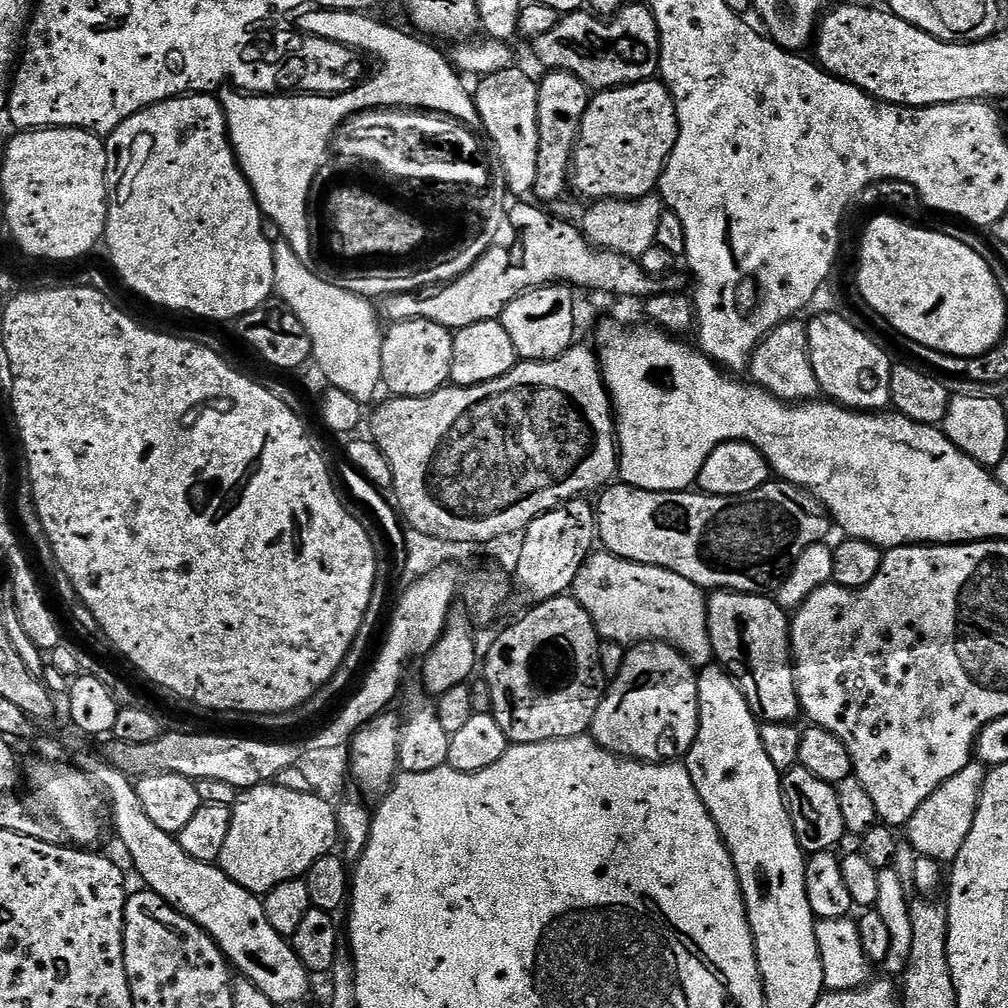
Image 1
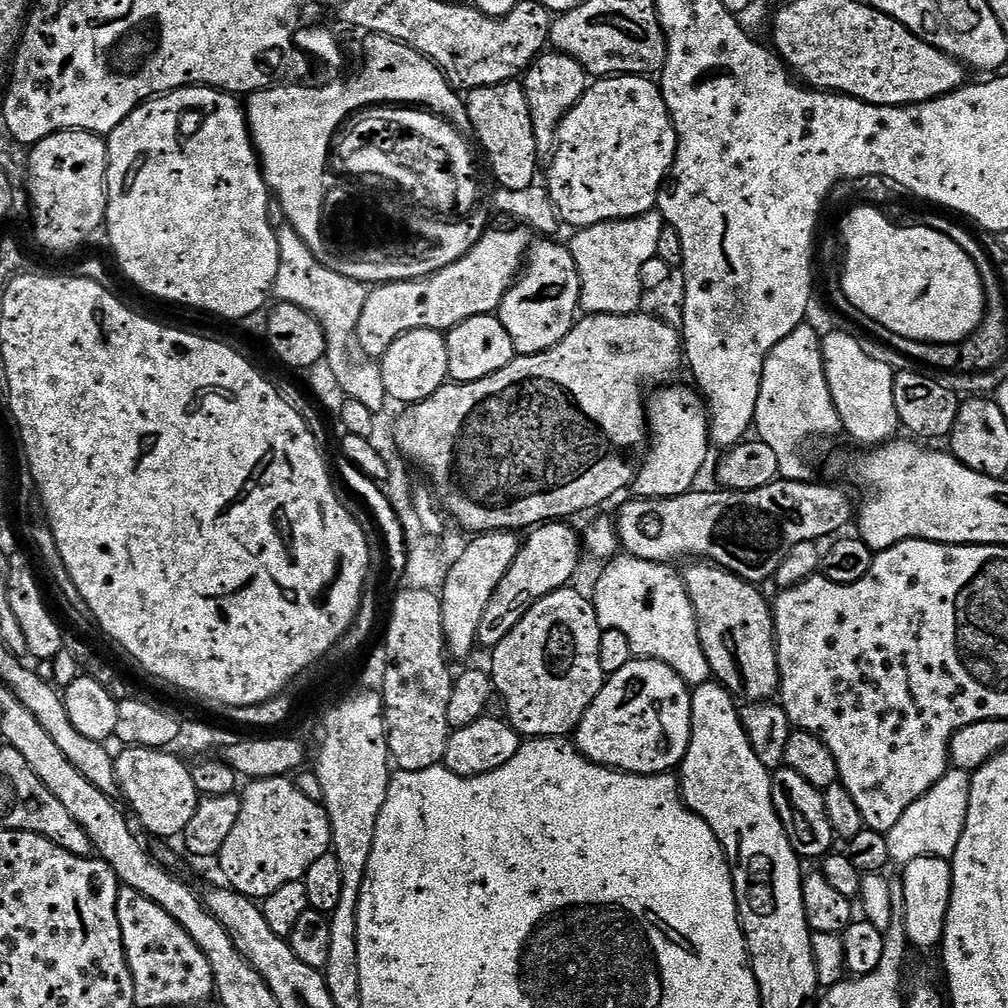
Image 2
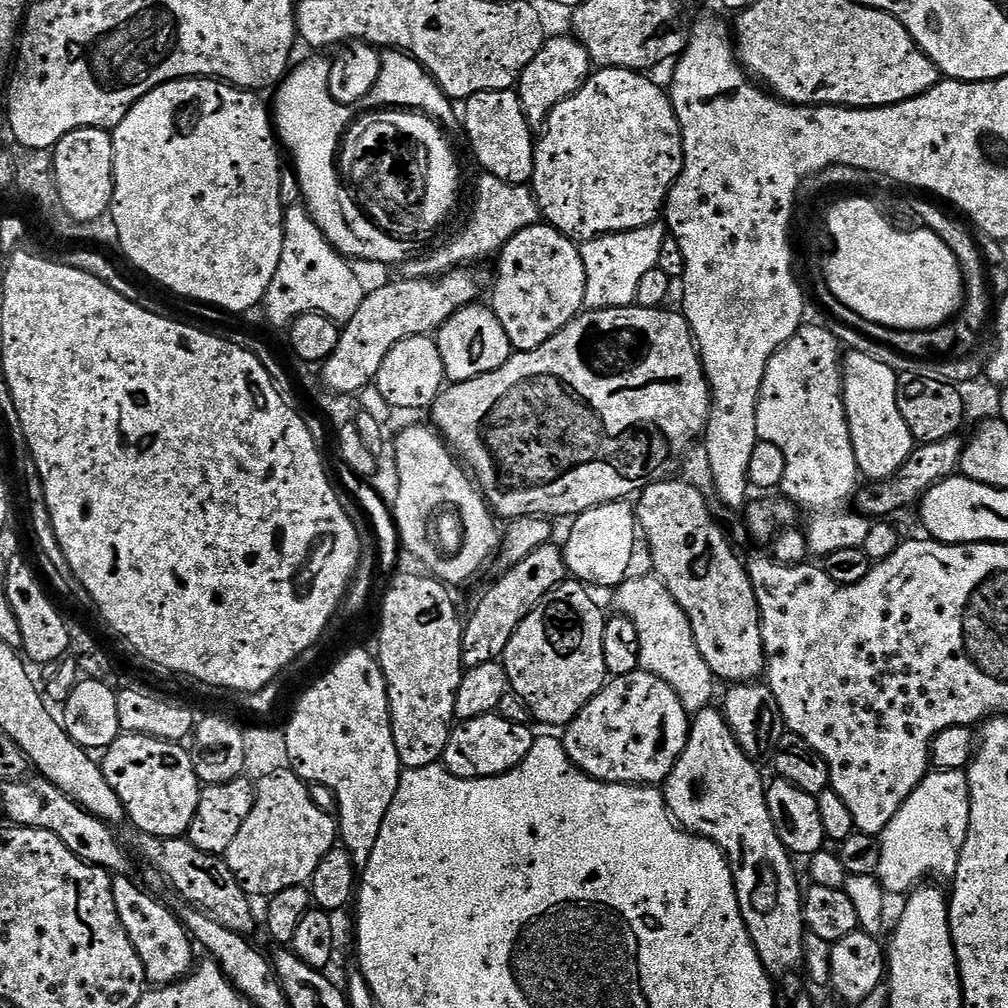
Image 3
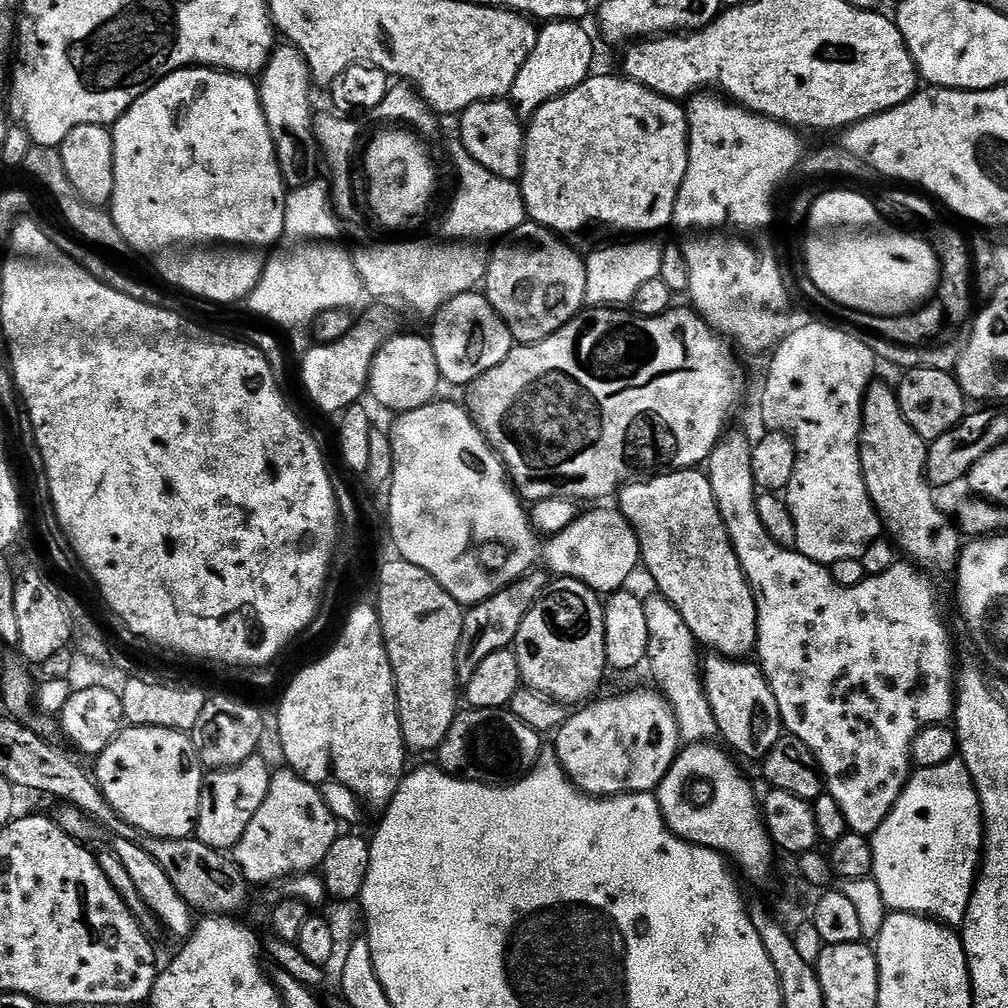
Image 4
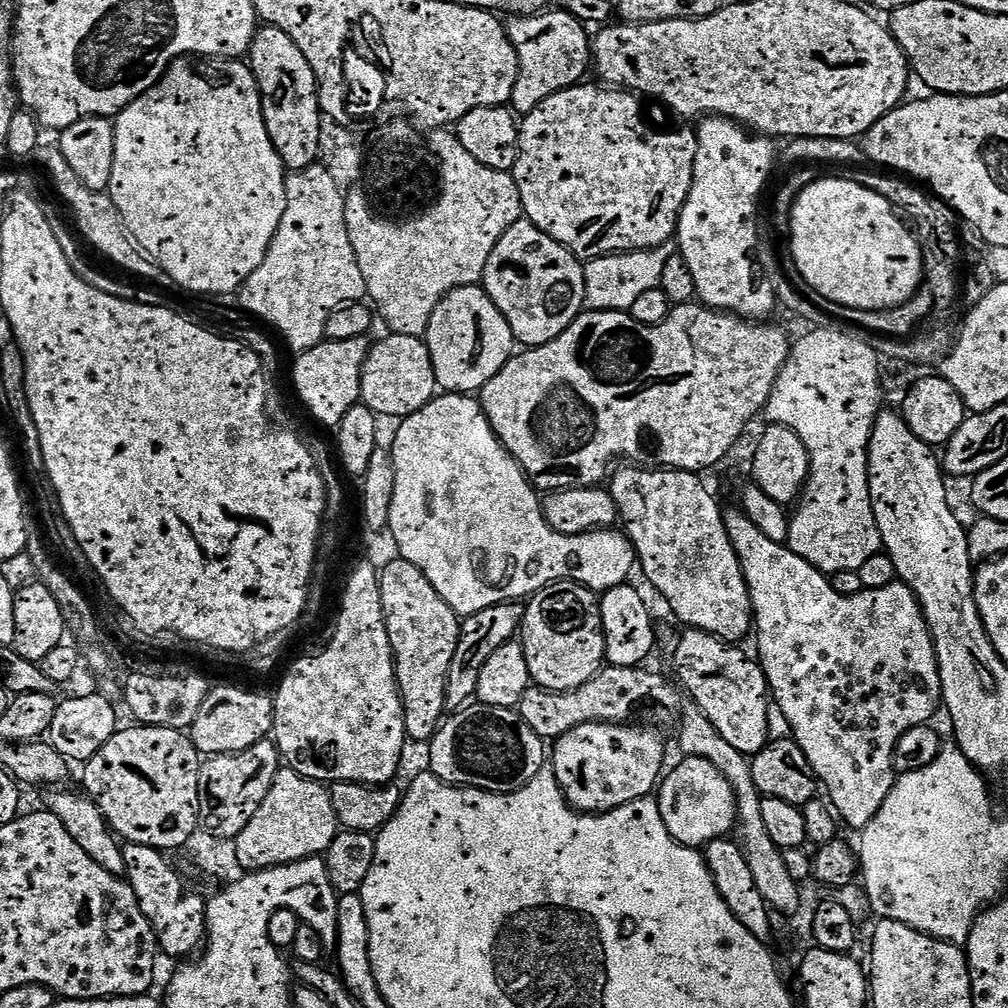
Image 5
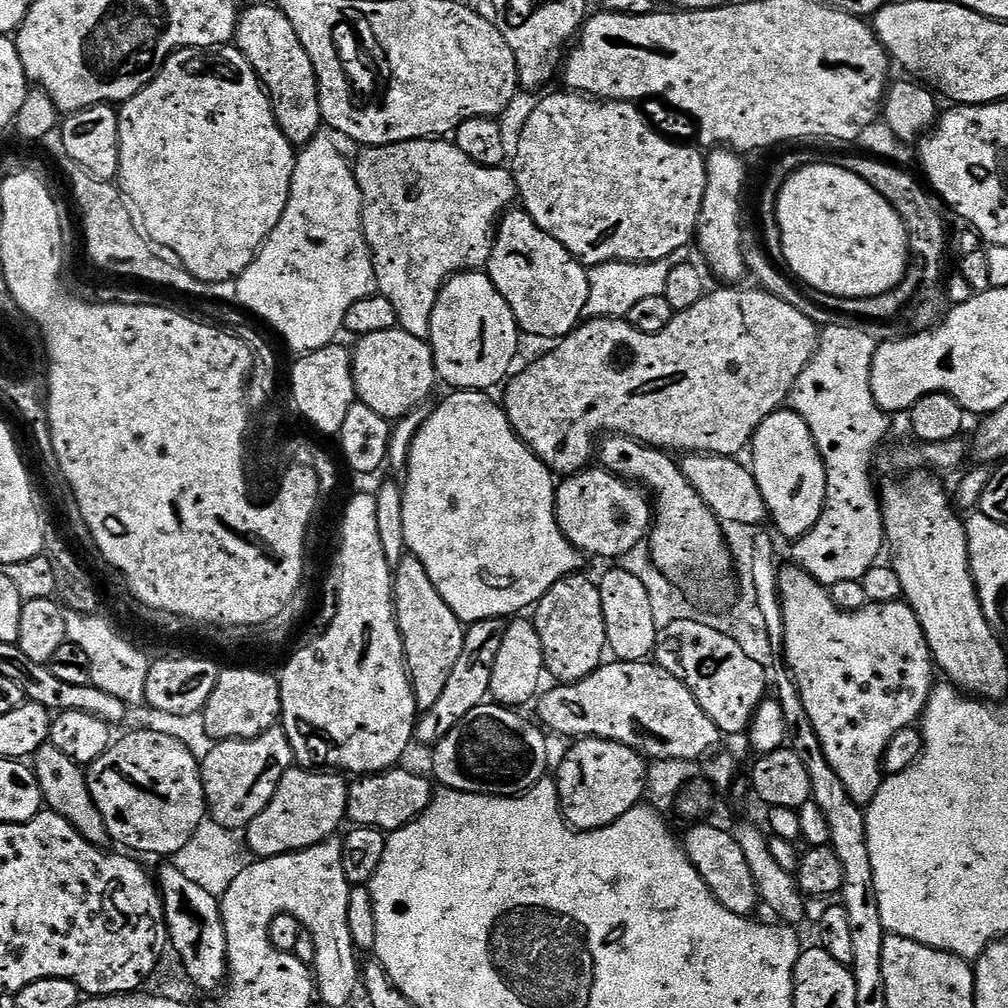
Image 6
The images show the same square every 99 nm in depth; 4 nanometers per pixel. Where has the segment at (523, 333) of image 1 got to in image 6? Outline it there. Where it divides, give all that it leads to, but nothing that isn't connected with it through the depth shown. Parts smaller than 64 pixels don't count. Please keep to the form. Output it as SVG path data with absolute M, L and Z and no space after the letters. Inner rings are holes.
M527 212L504 213L486 271L498 294L506 298L506 306L510 306L521 333L556 342L581 323L588 301L589 269L540 229Z

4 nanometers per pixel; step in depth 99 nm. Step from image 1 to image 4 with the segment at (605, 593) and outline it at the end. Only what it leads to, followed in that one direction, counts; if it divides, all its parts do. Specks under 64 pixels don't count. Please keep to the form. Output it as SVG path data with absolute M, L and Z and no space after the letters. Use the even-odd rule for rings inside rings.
M652 594L644 600L644 610L648 631L646 668L652 671L657 684L655 687L674 710L681 741L685 745L711 741L717 735L716 719L704 692L702 664L699 659L696 661L698 645L690 626L686 626L682 614L674 610L672 603L659 594Z

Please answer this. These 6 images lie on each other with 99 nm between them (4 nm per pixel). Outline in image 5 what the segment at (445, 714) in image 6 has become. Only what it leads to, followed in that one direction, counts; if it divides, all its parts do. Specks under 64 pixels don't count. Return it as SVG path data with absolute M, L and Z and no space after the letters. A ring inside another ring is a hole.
M509 602L463 617L458 650L454 650L454 662L450 662L450 674L446 682L446 702L449 709L459 710L475 697L478 678L481 677L490 654L494 654L498 646L506 646L506 642L517 639L520 626L524 623L524 609L523 603Z

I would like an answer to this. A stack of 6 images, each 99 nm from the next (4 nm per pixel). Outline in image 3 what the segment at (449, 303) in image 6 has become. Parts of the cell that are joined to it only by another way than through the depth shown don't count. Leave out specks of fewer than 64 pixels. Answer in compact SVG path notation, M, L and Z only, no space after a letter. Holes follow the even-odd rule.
M477 302L469 308L458 310L449 318L434 339L442 354L442 366L445 377L449 381L478 378L490 370L498 370L512 357L514 351L510 338L506 338L506 330L502 330L502 322L492 313L491 307Z

